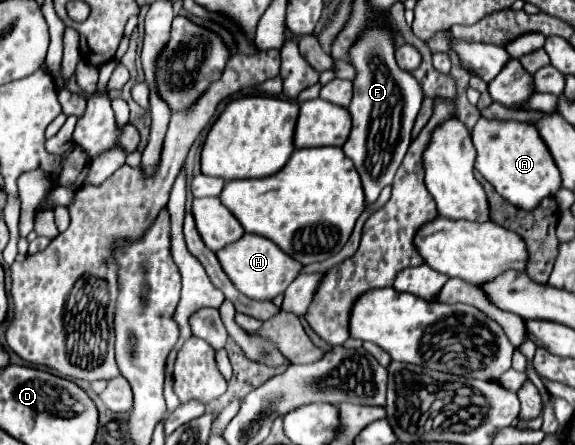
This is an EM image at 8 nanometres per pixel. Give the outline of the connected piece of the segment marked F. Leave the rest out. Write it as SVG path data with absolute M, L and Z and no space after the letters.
M384 27L368 29L350 49L350 59L358 75L354 79L354 99L348 107L352 115L352 131L342 151L354 161L362 179L366 203L374 203L380 191L392 183L396 169L412 143L410 133L424 99L418 81L396 65L394 49L394 33Z

